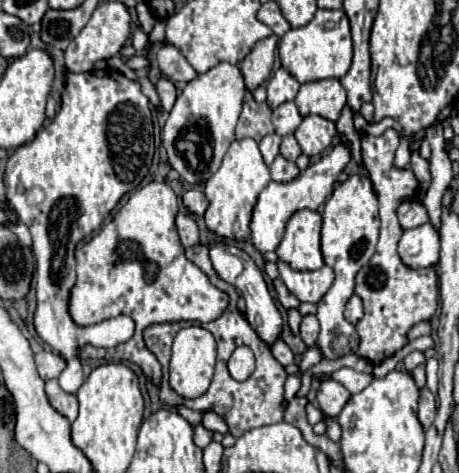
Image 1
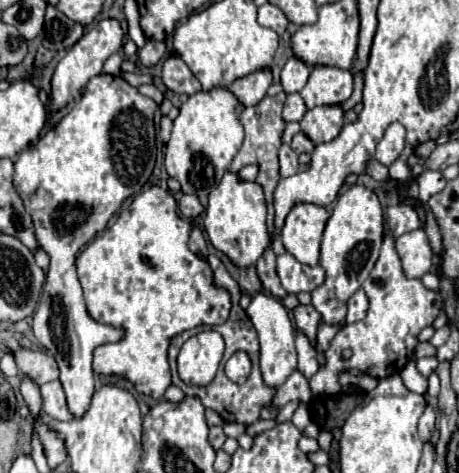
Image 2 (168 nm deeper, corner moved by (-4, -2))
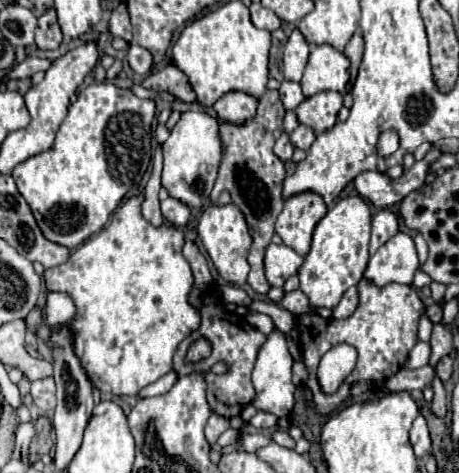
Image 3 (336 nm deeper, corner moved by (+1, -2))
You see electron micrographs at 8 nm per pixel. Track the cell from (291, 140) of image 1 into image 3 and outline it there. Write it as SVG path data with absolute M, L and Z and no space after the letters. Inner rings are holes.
M299 125L299 127L291 133L291 143L293 143L295 147L299 147L299 149L305 149L305 151L307 151L313 141L315 141L315 131L313 131L311 127L307 127L307 125Z

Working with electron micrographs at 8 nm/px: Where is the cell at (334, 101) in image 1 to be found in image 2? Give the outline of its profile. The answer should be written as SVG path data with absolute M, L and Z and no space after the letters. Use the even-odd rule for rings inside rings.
M314 67L300 91L308 109L320 105L342 105L352 93L352 73L338 67Z

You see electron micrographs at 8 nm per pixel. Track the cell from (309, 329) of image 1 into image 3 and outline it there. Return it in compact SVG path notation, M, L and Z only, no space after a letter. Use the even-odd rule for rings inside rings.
M301 289L285 293L283 299L281 299L281 307L285 307L287 311L291 311L293 315L301 315L301 313L305 313L305 311L311 309L309 299L307 299L307 295L303 295Z

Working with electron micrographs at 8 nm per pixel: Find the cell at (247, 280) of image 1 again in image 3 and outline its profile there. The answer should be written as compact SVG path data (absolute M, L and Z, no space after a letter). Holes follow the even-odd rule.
M275 331L267 337L265 345L259 351L255 369L253 369L253 387L255 387L255 399L251 401L251 405L257 411L265 411L265 413L273 413L275 417L289 417L291 409L293 409L293 391L295 385L291 383L291 367L293 367L293 359L287 351L287 341L283 337L281 331Z

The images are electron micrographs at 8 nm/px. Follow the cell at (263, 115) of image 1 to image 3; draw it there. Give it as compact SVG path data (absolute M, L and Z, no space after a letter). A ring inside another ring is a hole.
M265 91L263 99L259 101L259 109L255 119L247 121L245 125L231 125L219 121L219 139L223 139L223 159L219 165L217 181L211 191L211 201L217 201L217 193L229 191L231 203L239 207L245 215L249 233L251 233L251 251L249 251L249 285L253 291L267 295L269 283L263 273L263 253L265 247L271 243L271 235L275 233L277 215L283 209L283 179L287 175L283 161L273 153L275 133L283 133L283 117L285 109L279 99L277 91Z

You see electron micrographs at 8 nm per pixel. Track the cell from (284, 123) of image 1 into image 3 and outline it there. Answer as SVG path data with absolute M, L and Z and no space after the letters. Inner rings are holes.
M283 81L281 87L279 87L279 95L281 95L281 101L285 105L285 109L295 109L303 99L303 91L301 91L301 85L299 83L291 83L291 81Z

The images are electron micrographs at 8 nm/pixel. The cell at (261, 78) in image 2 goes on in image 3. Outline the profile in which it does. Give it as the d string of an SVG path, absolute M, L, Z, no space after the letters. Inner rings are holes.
M227 93L223 95L215 107L217 111L217 117L225 123L245 123L247 119L253 119L255 117L255 111L257 111L257 99L253 99L251 95L245 95L245 93Z

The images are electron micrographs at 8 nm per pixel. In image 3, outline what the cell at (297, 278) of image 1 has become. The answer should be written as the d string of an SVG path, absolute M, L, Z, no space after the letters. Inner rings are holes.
M269 243L265 249L265 277L271 287L283 287L285 279L299 271L303 257L287 245Z

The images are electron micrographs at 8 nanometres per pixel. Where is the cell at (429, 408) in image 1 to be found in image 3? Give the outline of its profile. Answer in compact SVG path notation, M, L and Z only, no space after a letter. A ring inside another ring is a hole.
M419 415L411 427L411 445L417 457L425 457L431 449L431 439L429 439L429 429L427 421Z

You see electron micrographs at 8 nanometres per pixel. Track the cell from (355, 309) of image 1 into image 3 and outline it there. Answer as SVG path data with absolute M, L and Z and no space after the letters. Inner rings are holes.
M349 287L349 289L345 291L343 299L339 301L339 305L333 309L333 317L335 317L335 319L345 319L345 317L349 317L349 315L357 309L357 303L359 303L359 299L357 299L357 287Z

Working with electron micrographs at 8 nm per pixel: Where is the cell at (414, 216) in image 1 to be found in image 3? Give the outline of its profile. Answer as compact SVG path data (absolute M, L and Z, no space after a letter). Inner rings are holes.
M381 209L375 213L373 217L373 225L371 225L371 241L369 241L369 253L373 255L385 241L389 241L395 233L399 231L399 217L389 211L389 209Z

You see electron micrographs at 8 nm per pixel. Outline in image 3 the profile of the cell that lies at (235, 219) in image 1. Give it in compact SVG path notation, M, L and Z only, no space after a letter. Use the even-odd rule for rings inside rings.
M209 205L197 225L197 233L199 239L207 251L207 255L211 257L217 273L233 283L233 285L245 285L247 281L247 273L249 273L249 263L247 263L247 253L251 247L251 235L249 235L249 227L245 223L243 213L235 207L235 205L225 205L225 207L217 207L217 205Z

